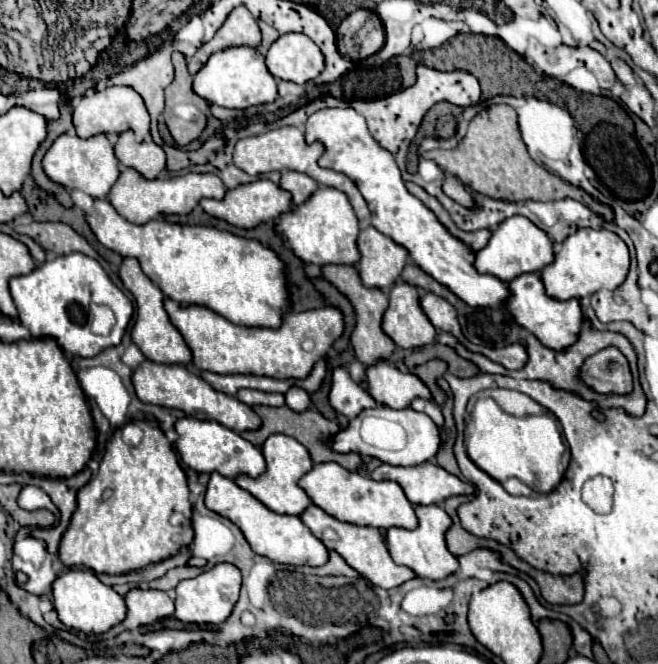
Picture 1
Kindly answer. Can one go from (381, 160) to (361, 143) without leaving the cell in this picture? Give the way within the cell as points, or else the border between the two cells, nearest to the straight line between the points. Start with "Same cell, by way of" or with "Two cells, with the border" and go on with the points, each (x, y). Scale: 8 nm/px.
Same cell, by way of (365, 159)

